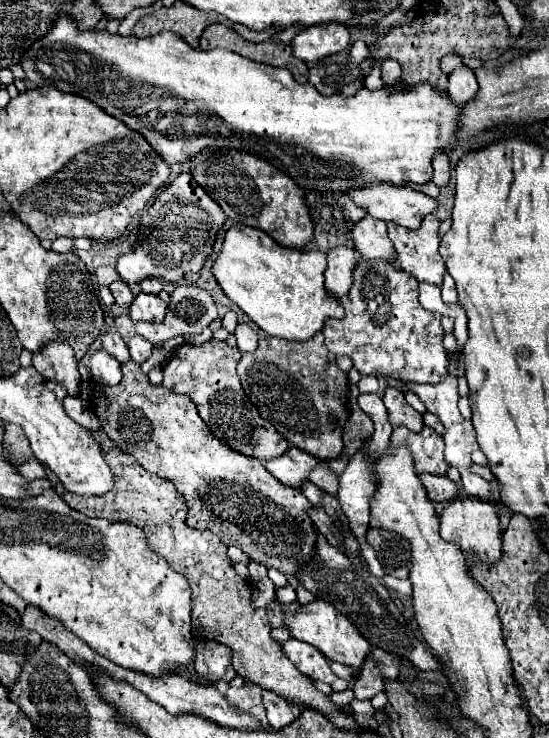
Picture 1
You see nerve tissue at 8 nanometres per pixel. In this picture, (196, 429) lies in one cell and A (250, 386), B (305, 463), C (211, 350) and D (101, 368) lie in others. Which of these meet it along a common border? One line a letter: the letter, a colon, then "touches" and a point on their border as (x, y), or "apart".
A: apart
B: touches (277, 479)
C: touches (208, 426)
D: touches (114, 384)

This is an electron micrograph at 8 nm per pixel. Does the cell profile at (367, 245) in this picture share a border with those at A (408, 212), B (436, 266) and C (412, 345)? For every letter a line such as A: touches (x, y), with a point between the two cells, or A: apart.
A: touches (378, 218)
B: touches (391, 242)
C: touches (376, 259)

